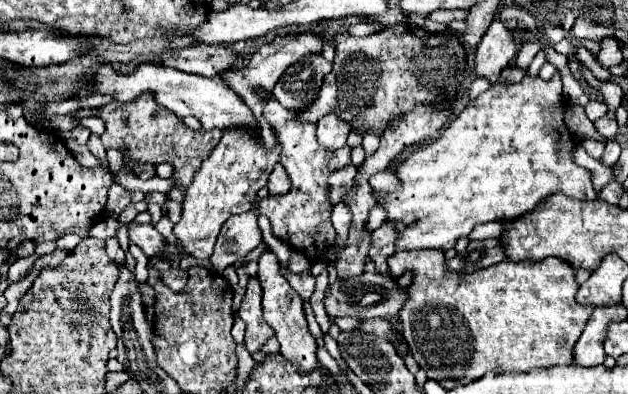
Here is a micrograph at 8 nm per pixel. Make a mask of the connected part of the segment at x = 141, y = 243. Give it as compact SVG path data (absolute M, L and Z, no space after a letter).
M131 222L129 224L129 240L135 242L145 252L145 256L159 254L159 252L163 252L163 246L165 246L165 238L153 228L153 224Z

